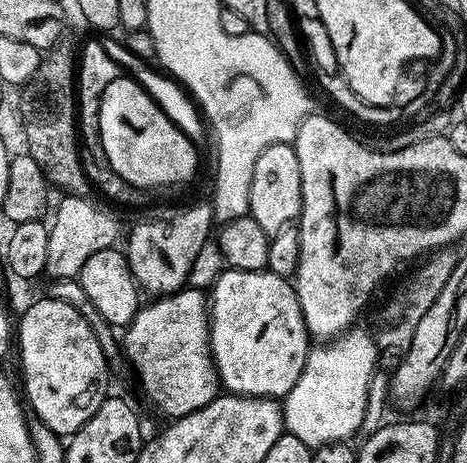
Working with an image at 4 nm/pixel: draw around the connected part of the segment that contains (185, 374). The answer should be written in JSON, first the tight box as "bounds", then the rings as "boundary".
{"bounds":[122,288,222,420],"boundary":[[[185,288],[177,290],[175,294],[165,294],[152,300],[152,303],[141,305],[140,309],[136,311],[136,315],[132,317],[131,322],[128,323],[126,329],[122,334],[122,354],[130,365],[134,373],[140,377],[140,386],[144,389],[144,394],[161,410],[164,414],[169,414],[169,419],[175,420],[186,416],[195,410],[201,410],[206,404],[210,404],[221,393],[222,387],[220,384],[220,375],[216,372],[216,364],[212,360],[212,344],[210,341],[210,298],[204,290],[193,290]]]}

